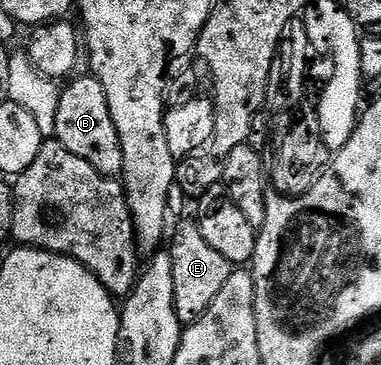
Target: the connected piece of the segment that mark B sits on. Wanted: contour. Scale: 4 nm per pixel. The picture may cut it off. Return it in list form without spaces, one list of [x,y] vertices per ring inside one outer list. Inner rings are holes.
[[[92,75],[76,77],[68,82],[69,86],[61,89],[53,137],[63,147],[67,147],[71,155],[87,159],[95,171],[105,177],[117,177],[123,167],[123,149],[119,143],[119,133],[115,131],[115,121],[111,119],[111,109],[107,107],[103,83],[99,83],[99,79]]]

